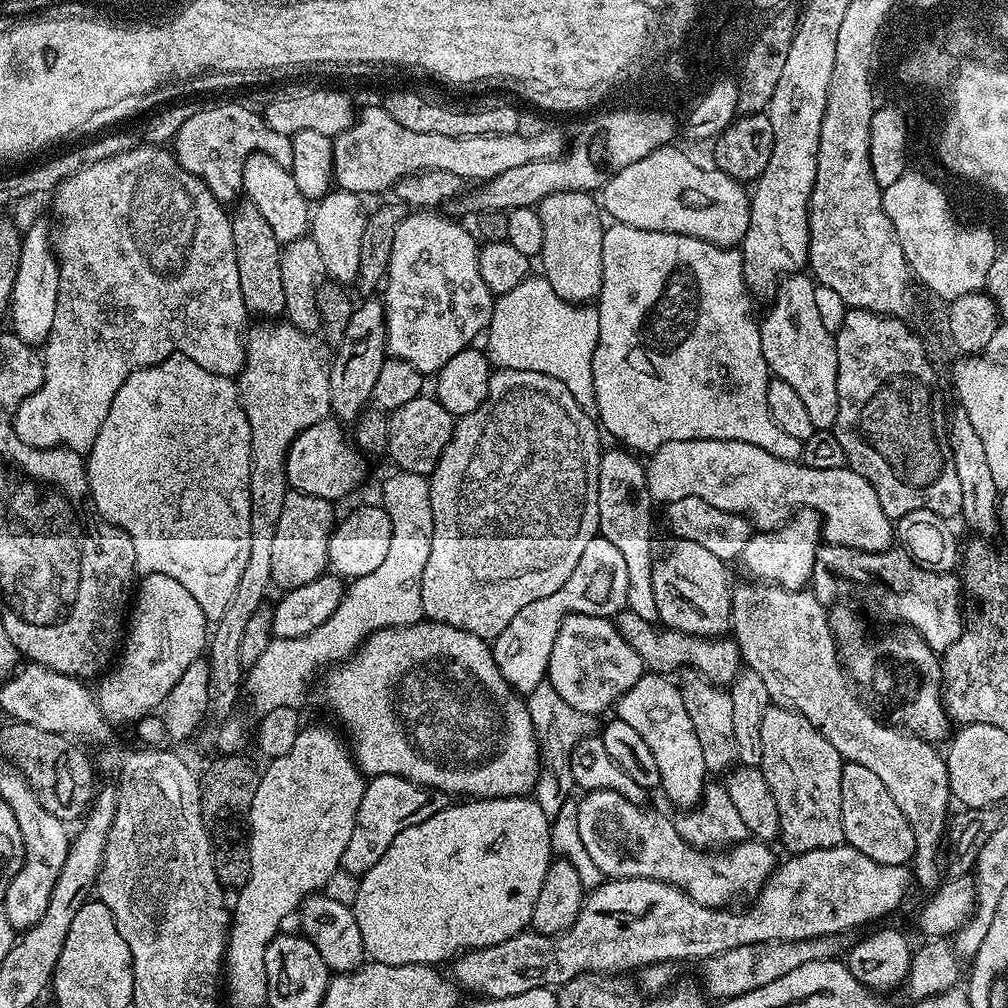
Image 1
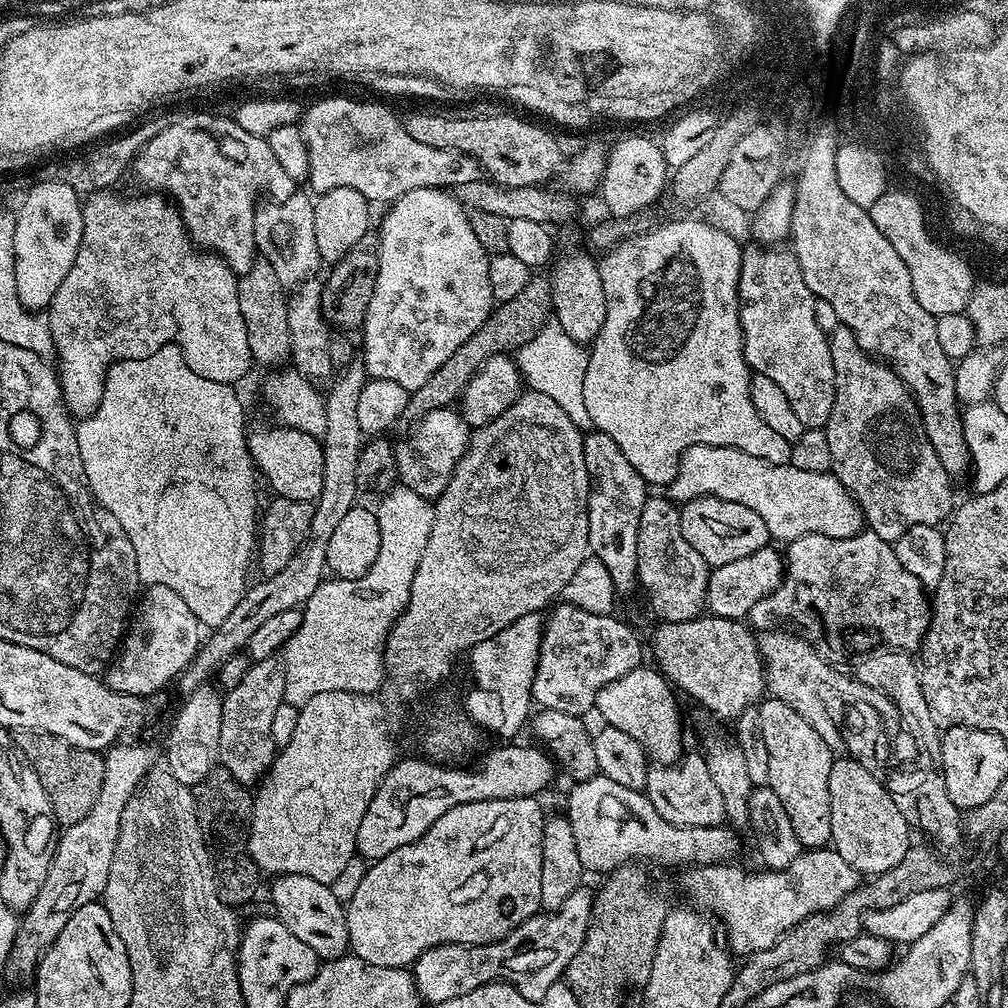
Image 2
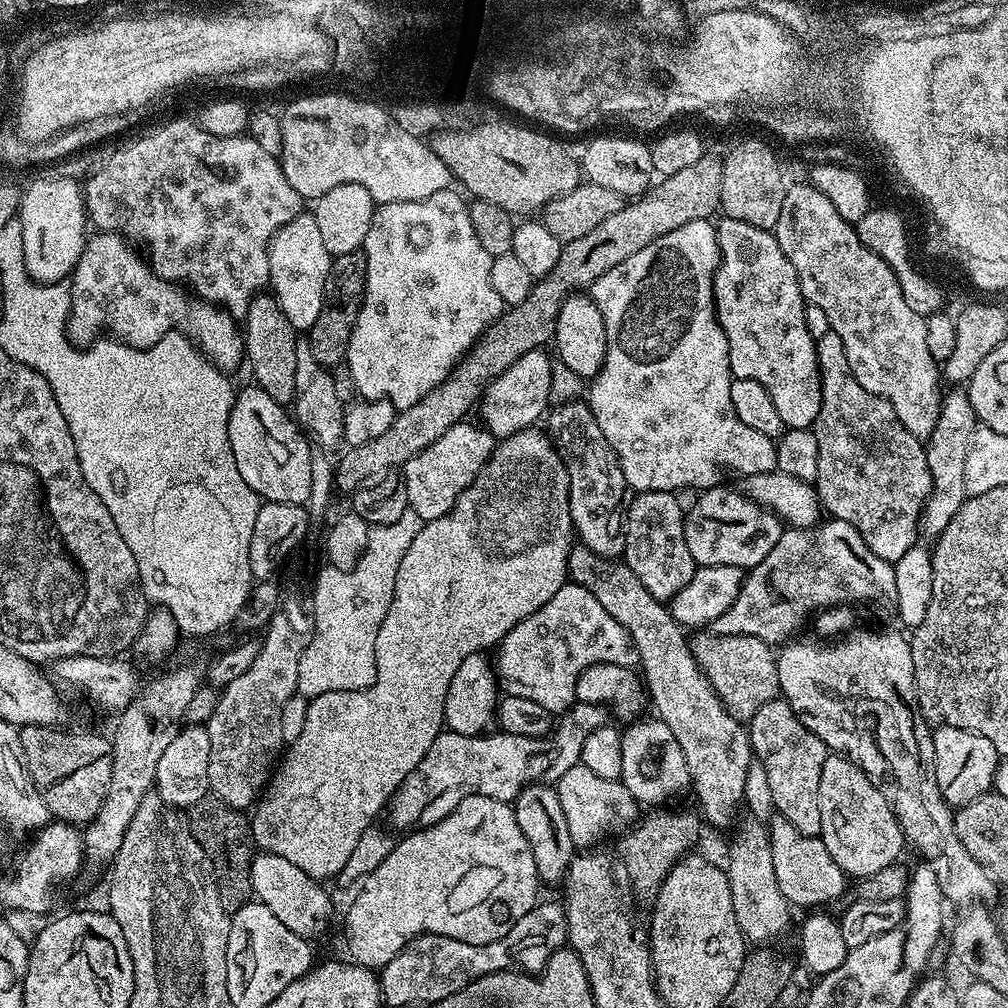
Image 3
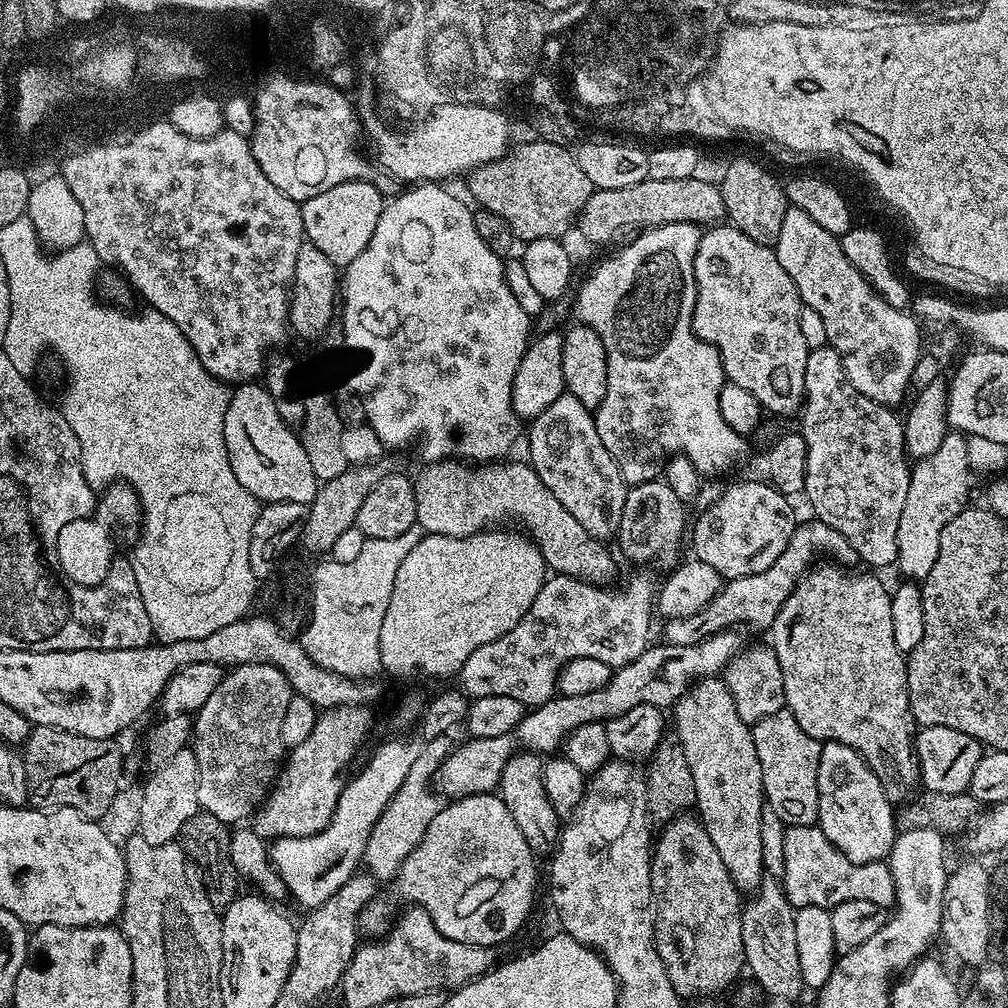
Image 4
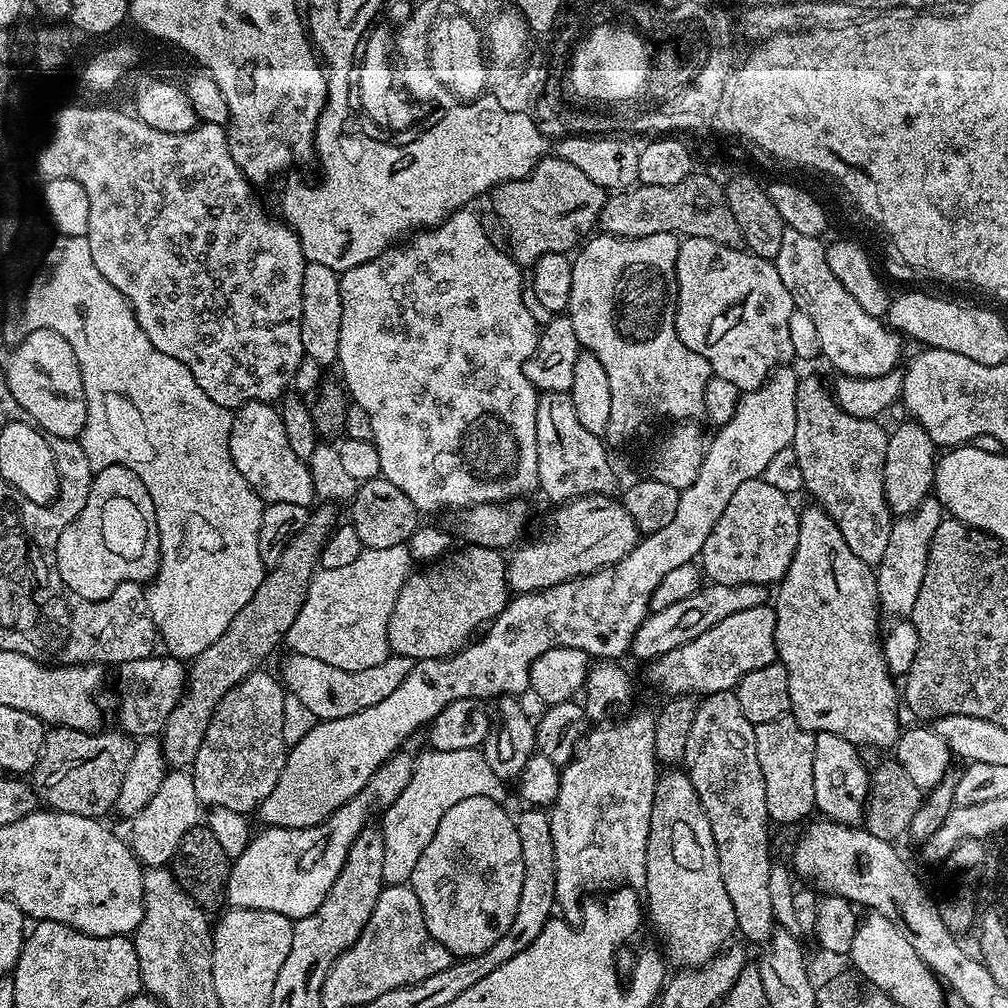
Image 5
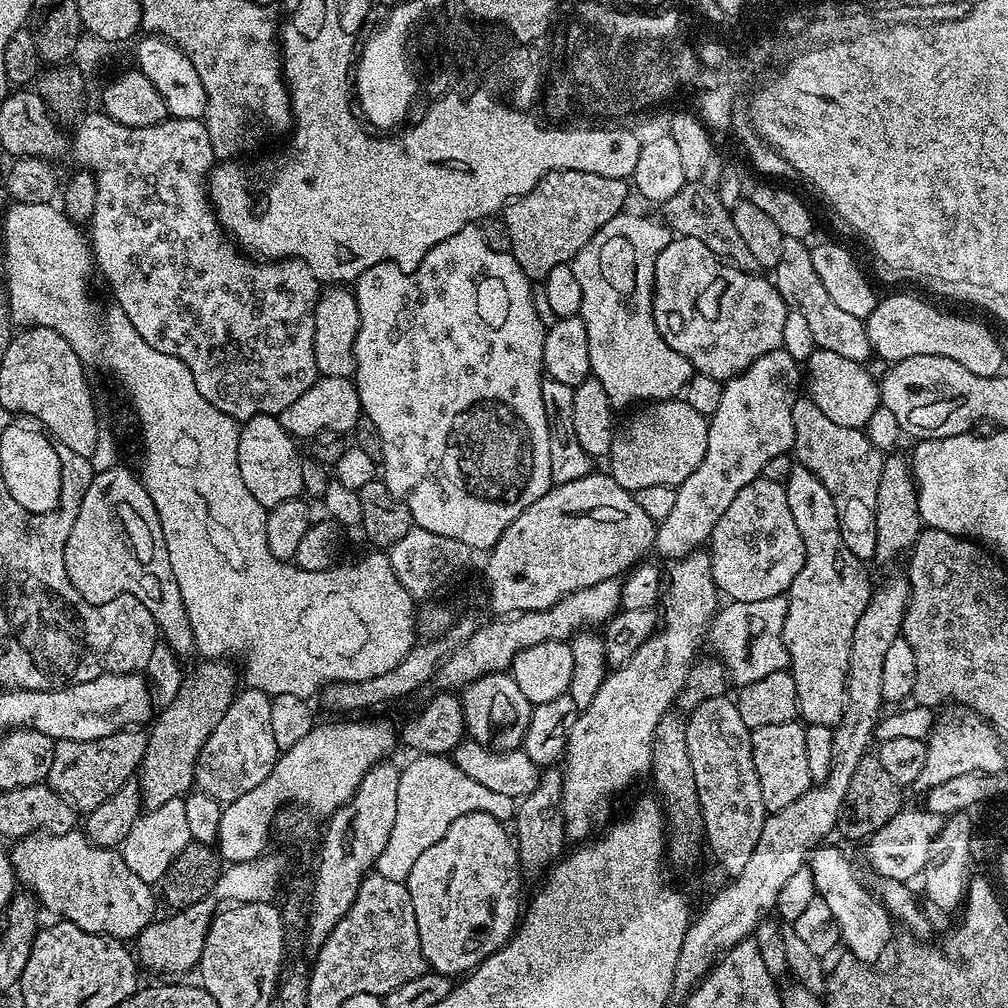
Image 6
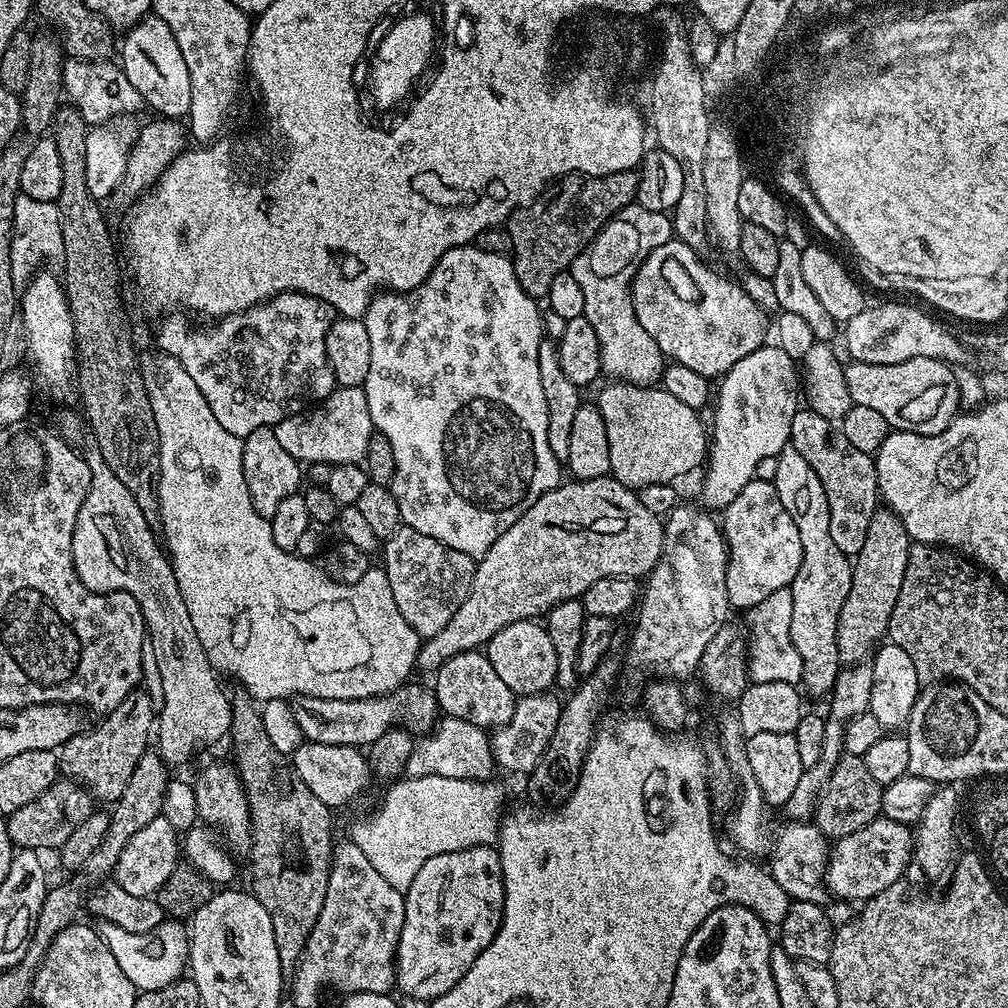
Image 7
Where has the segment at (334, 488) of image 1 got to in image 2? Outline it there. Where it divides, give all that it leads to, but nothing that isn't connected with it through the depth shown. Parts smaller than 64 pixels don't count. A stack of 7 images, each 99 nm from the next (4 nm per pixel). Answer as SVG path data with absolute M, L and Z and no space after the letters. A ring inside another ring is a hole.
M275 426L276 428L256 428L248 432L248 449L252 463L259 475L273 488L273 493L291 500L314 502L322 491L324 473L324 446L317 437L302 430Z

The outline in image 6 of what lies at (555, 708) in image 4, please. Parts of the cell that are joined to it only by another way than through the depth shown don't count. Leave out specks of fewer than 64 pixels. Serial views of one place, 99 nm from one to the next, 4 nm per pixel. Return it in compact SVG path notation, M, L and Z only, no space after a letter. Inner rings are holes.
M787 595L762 598L762 602L733 600L725 605L713 618L706 640L709 645L712 643L712 652L724 664L729 681L743 686L766 678L766 674L785 671L788 668L788 651L784 645Z

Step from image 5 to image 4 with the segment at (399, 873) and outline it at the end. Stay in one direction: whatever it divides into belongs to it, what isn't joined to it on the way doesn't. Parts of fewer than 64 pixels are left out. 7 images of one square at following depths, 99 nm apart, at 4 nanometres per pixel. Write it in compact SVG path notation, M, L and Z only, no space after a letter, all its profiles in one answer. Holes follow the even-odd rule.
M442 735L428 742L428 748L422 750L414 766L410 766L410 774L406 774L406 782L402 782L398 794L394 794L386 810L382 810L382 818L374 822L374 830L370 830L362 864L377 881L391 881L395 877L402 862L406 862L410 850L414 850L414 846L422 842L422 834L426 834L426 826L430 826L430 822L434 822L434 818L440 812L442 800L434 787L434 781L437 770L454 747L453 741L450 742L448 739L447 735Z

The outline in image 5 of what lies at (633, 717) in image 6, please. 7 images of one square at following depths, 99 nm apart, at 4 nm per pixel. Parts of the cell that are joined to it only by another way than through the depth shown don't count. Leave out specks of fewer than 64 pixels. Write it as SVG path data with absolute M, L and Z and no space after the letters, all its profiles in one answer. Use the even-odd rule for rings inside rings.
M634 712L617 719L615 722L601 723L599 726L593 727L585 735L578 749L579 754L573 756L569 764L563 765L558 794L548 812L550 834L554 838L554 890L556 891L556 907L559 915L569 922L576 922L581 919L582 899L580 900L580 896L586 895L587 892L601 892L601 894L604 894L609 890L625 886L640 890L643 889L646 882L646 842L650 838L650 810L654 810L654 790L656 789L656 777L658 775L658 763L654 748L656 717L652 712Z

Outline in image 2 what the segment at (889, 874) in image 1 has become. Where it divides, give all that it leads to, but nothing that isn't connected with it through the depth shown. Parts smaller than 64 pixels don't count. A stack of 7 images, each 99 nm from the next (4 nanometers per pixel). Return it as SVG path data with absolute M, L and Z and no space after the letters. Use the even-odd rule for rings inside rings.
M831 846L801 851L800 855L784 869L761 870L760 873L743 872L734 865L735 863L725 862L689 867L685 871L688 873L684 876L684 888L692 892L693 898L696 899L694 904L697 909L711 914L722 925L723 935L724 932L728 935L726 947L736 958L747 958L753 956L755 952L766 950L774 942L778 942L778 938L782 938L786 930L810 918L810 914L818 914L838 906L838 902L842 902L846 894L853 892L862 883L861 873L856 872L854 866L850 866L850 862L846 862L846 858L842 858L842 854L838 854ZM581 886L574 890L574 894L570 894L570 898L566 898L566 902L562 902L562 906L558 906L558 910L541 911L526 918L500 940L489 944L439 944L427 948L410 968L421 1001L425 1005L439 1006L442 1002L450 1002L450 998L458 998L458 994L470 994L470 990L478 990L478 986L497 982L511 984L520 991L522 998L541 1000L546 990L550 990L550 986L557 984L563 977L564 971L570 966L570 958L574 958L574 954L582 950L582 942L592 925L593 903L593 889Z

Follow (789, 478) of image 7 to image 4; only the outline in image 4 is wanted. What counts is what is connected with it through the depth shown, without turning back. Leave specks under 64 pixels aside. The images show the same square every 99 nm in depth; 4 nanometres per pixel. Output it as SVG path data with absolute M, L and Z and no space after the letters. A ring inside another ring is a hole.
M820 562L809 568L804 577L794 586L790 598L786 598L786 602L782 602L782 610L778 610L778 618L774 618L770 629L770 635L772 635L770 647L778 658L778 666L782 666L784 703L787 711L794 714L798 726L802 726L802 730L806 730L806 734L810 734L815 740L821 742L836 740L860 753L861 750L874 750L874 740L882 740L882 736L884 736L884 726L876 726L876 718L872 724L872 716L876 716L876 704L880 702L878 698L884 696L884 692L890 692L888 700L898 700L898 702L902 700L902 696L908 696L908 662L905 653L900 652L897 644L894 643L894 622L890 619L890 602L892 601L890 588L887 588L876 577L879 575L873 574L871 571L852 571L856 570L849 570L835 562Z

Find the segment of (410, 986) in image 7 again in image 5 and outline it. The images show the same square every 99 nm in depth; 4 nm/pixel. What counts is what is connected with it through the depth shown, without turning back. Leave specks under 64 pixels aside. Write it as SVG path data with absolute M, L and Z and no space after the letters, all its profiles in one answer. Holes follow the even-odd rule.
M488 796L462 798L462 802L450 806L450 810L442 814L442 822L438 822L438 830L434 830L434 838L430 838L430 846L422 850L422 858L418 858L418 866L412 871L410 886L414 894L418 894L430 934L456 958L477 956L490 950L490 946L510 930L518 914L518 893L522 890L522 846L518 843L513 813L508 813L504 806L501 801Z

